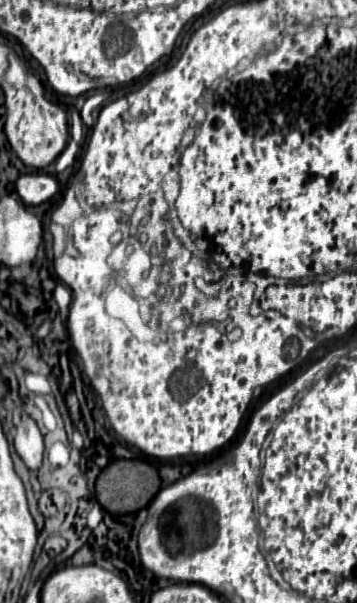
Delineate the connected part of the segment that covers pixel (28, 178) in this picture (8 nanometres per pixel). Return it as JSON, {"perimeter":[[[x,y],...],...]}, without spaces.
{"perimeter":[[[45,172],[21,174],[17,180],[17,194],[27,206],[35,206],[49,200],[57,192],[57,188],[57,180]]]}

